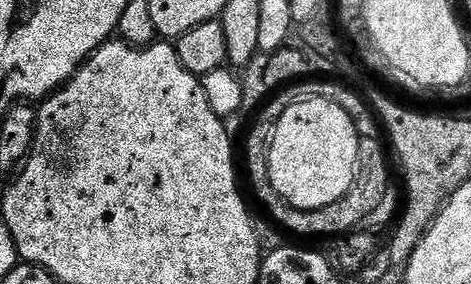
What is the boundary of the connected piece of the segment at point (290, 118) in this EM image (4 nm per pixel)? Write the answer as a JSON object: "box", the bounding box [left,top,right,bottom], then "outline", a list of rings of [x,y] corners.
{"box":[266,98,362,210],"outline":[[[311,98],[286,108],[270,135],[272,147],[266,150],[268,180],[277,196],[299,210],[321,210],[342,200],[342,196],[350,192],[352,183],[356,181],[359,142],[362,137],[361,131],[356,130],[359,130],[357,122],[345,110],[338,108],[338,104],[325,98]]]}

